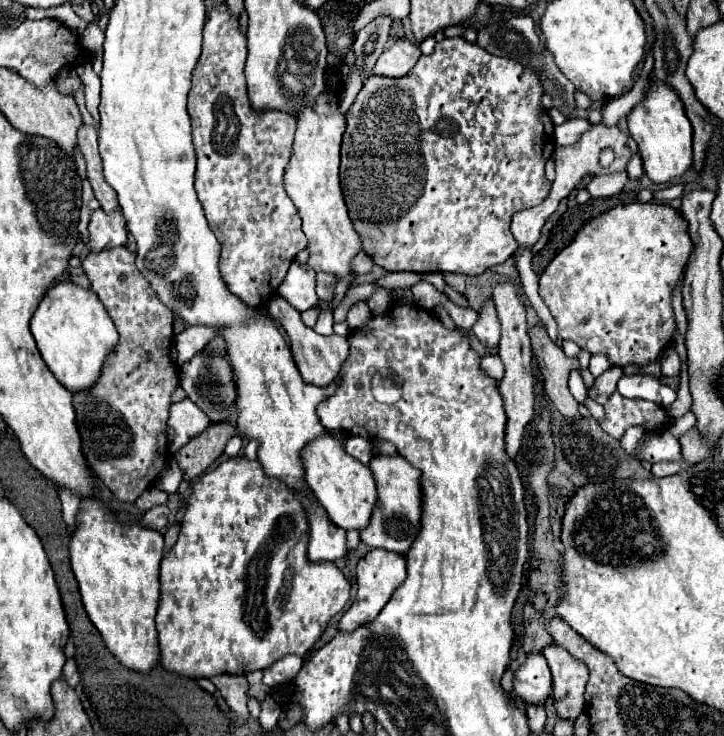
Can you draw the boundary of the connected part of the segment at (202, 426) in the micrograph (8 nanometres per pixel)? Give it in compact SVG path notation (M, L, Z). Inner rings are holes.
M189 398L172 403L170 416L168 416L168 440L170 440L170 452L178 452L182 444L188 444L190 438L198 436L210 426L208 416Z

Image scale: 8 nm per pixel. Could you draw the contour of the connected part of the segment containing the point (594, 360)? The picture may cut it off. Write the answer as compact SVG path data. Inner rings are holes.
M592 354L592 358L590 358L590 372L592 372L592 376L594 378L598 378L602 372L606 372L608 370L608 366L612 366L612 362L608 364L608 358L604 356L604 354Z

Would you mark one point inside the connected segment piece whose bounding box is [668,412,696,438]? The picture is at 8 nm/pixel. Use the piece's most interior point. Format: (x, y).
(677, 427)

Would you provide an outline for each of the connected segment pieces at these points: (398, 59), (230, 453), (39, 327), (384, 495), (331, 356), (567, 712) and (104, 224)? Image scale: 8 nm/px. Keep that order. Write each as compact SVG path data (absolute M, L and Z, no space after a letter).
M398 40L392 46L386 48L384 54L380 54L380 58L376 60L372 72L378 76L388 76L388 78L400 78L404 76L420 58L420 48L412 42L406 40Z
M234 435L226 444L223 455L231 458L236 457L243 447L243 438L241 435Z
M62 280L48 288L30 320L30 332L56 380L70 392L86 390L100 378L106 356L118 342L118 332L104 304L92 290Z
M374 456L368 464L376 482L376 508L368 526L359 532L360 540L372 548L388 548L398 554L406 554L420 530L422 514L422 490L420 472L408 464L402 456Z
M278 296L270 298L270 316L276 316L282 322L282 326L288 334L288 342L290 342L294 362L296 362L304 382L314 384L314 386L330 384L338 376L340 366L344 364L344 360L348 356L348 338L346 336L336 336L336 334L332 334L332 336L316 334L312 328L304 326L304 322L300 318L300 312Z
M550 644L542 650L552 672L552 698L558 718L576 720L584 712L584 686L588 680L588 668L584 662L572 658L558 644Z
M102 208L94 210L88 230L90 230L88 246L92 252L126 244L126 234L128 234L126 220L120 210L116 212L104 212Z

